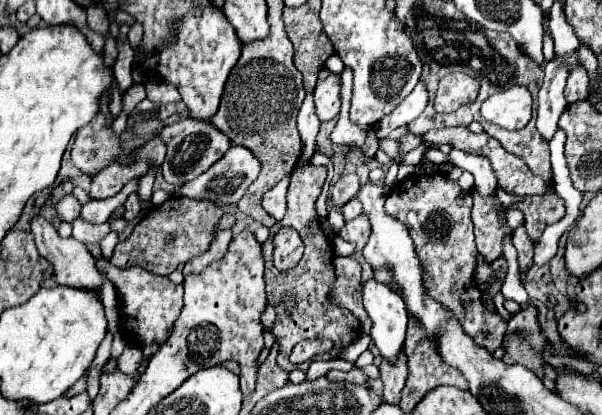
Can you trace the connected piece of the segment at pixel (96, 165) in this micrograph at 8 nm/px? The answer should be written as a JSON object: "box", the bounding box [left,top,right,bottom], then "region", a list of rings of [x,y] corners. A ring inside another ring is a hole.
{"box":[71,113,129,176],"region":[[[99,113],[75,134],[71,160],[79,170],[83,170],[89,176],[99,172],[113,160],[121,160],[121,162],[129,160],[129,156],[121,152],[119,136],[113,134],[112,125],[106,125],[106,121],[106,117]],[[91,152],[95,152],[95,160]]]}

